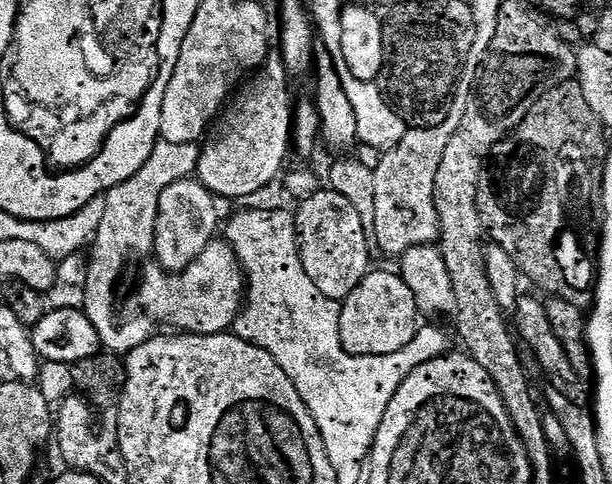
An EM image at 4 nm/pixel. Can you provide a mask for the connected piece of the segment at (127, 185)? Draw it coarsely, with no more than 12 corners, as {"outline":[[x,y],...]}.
{"outline":[[160,138],[105,194],[82,312],[112,354],[153,335],[115,320],[130,260],[152,255],[161,194],[196,175],[199,144]]}

